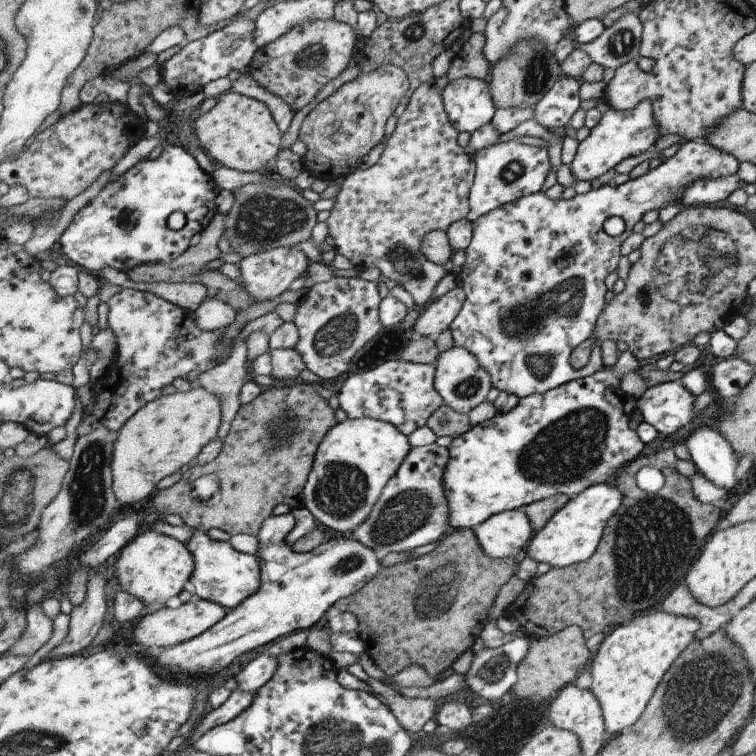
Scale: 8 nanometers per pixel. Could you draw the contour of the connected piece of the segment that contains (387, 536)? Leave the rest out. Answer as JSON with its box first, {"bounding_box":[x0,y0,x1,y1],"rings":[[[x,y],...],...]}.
{"bounding_box":[351,442,451,558],"rings":[[[437,442],[413,448],[403,460],[398,474],[386,484],[369,519],[351,534],[353,538],[372,548],[379,558],[383,558],[391,552],[401,554],[421,545],[437,543],[447,532],[451,532],[449,505],[442,485],[449,457],[448,447],[442,447]]]}

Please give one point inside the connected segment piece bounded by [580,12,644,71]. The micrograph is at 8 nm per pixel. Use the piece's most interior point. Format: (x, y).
(620, 43)

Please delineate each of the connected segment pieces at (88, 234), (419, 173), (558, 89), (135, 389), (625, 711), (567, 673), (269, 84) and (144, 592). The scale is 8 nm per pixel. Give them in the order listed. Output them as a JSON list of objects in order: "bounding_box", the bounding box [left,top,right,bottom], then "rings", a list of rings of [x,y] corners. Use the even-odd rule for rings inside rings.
[{"bounding_box":[59,144,219,274],"rings":[[[165,144],[162,153],[154,160],[144,158],[128,170],[118,181],[105,186],[101,192],[77,212],[60,235],[59,242],[63,256],[69,262],[77,264],[88,271],[98,274],[101,268],[110,266],[126,274],[140,264],[170,263],[178,259],[190,246],[191,236],[202,233],[204,228],[219,214],[217,206],[219,188],[212,174],[205,172],[182,146]],[[173,212],[182,212],[187,218],[179,230],[169,228],[169,216]]]},{"bounding_box":[326,83,476,309],"rings":[[[435,83],[421,84],[410,95],[408,105],[398,118],[395,130],[388,138],[387,148],[377,164],[371,168],[359,168],[341,184],[326,223],[329,235],[343,256],[351,260],[359,271],[378,268],[383,278],[404,287],[412,295],[415,308],[422,309],[433,298],[436,288],[450,268],[430,261],[422,251],[426,234],[431,231],[447,231],[458,220],[467,219],[471,210],[470,192],[476,177],[474,154],[467,154],[459,144],[458,128],[447,112],[443,90]]]},{"bounding_box":[535,75,582,128],"rings":[[[565,75],[538,102],[535,120],[544,128],[567,126],[582,106],[579,90],[581,90],[581,81]]]},{"bounding_box":[75,289,233,444],"rings":[[[123,289],[110,298],[108,306],[108,324],[116,334],[118,347],[111,358],[110,372],[94,384],[95,407],[83,410],[75,444],[81,436],[98,428],[107,427],[117,433],[143,407],[161,398],[163,388],[177,378],[193,382],[221,364],[221,356],[227,356],[233,344],[232,339],[225,339],[223,329],[203,330],[198,325],[196,310],[181,308],[148,291]]]},{"bounding_box":[590,609,699,738],"rings":[[[663,609],[649,610],[606,634],[592,660],[590,689],[602,704],[607,732],[612,738],[642,718],[663,677],[674,666],[679,653],[693,640],[699,625],[695,617],[671,614]]]},{"bounding_box":[513,625,591,698],"rings":[[[571,625],[571,628],[563,629],[563,632],[555,633],[555,636],[529,638],[528,653],[518,666],[518,682],[513,688],[515,693],[523,698],[531,694],[549,698],[575,682],[591,658],[591,650],[587,648],[583,631],[579,625]]]},{"bounding_box":[249,19,359,112],"rings":[[[334,19],[307,21],[260,48],[249,67],[249,75],[297,112],[309,106],[319,92],[349,66],[359,40],[359,32],[350,24]]]},{"bounding_box":[114,530,194,610],"rings":[[[147,530],[139,533],[122,548],[119,555],[114,569],[120,588],[144,602],[147,610],[157,610],[167,606],[172,598],[183,591],[185,582],[193,578],[194,554],[183,541],[157,531]]]}]

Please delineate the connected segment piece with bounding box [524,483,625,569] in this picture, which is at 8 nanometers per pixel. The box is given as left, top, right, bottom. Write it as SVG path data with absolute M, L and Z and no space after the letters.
M604 483L590 486L581 495L571 499L545 528L534 534L524 555L539 564L545 562L551 568L558 569L589 560L598 551L606 526L622 506L624 498L625 494L615 486L611 488Z

